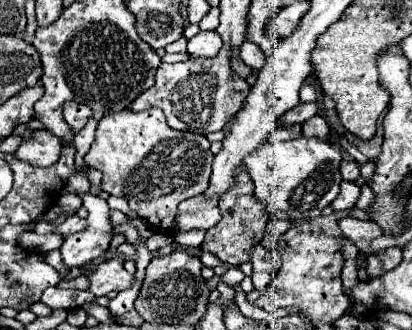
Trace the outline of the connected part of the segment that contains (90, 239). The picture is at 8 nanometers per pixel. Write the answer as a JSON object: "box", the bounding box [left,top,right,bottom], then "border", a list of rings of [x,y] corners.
{"box":[61,194,113,268],"border":[[[83,194],[83,208],[87,208],[87,228],[65,238],[61,246],[63,262],[69,268],[79,268],[85,262],[99,258],[101,250],[111,244],[113,224],[109,218],[109,206],[103,198],[93,194]]]}

